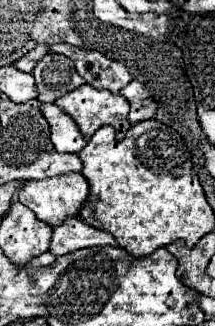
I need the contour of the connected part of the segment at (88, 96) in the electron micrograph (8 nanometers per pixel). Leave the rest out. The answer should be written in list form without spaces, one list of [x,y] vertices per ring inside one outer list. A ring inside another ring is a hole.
[[[83,84],[77,90],[61,96],[57,106],[61,106],[77,122],[85,138],[91,138],[91,134],[101,126],[113,126],[117,140],[123,140],[127,128],[131,126],[127,120],[129,104],[125,98],[107,90],[97,90],[89,84]]]

